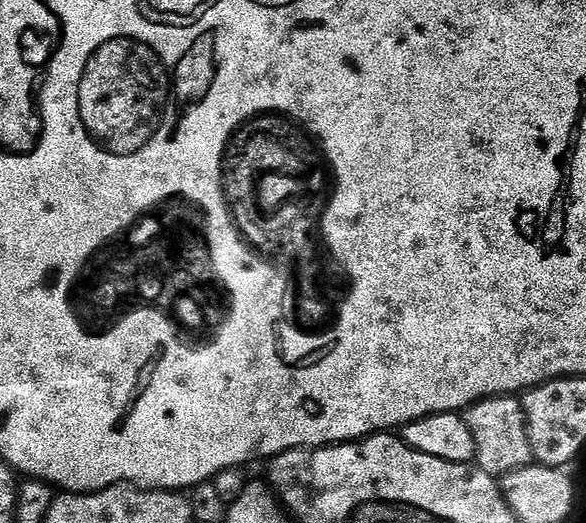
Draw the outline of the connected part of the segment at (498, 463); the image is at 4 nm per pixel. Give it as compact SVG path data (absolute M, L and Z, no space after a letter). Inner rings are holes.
M517 396L486 397L465 410L464 416L468 431L472 431L472 439L476 441L474 461L477 468L490 477L501 479L512 471L528 467L534 461L532 443L528 443L526 416L522 410L522 402Z

